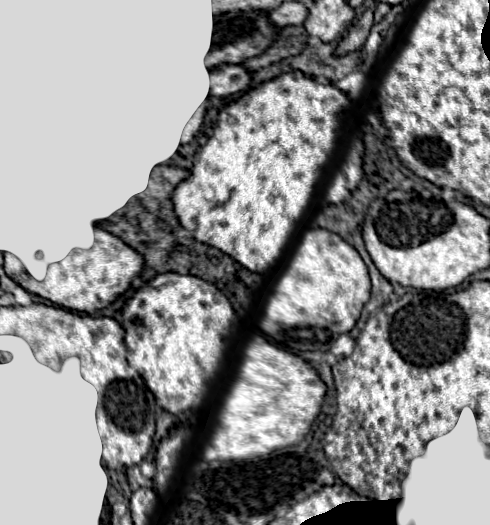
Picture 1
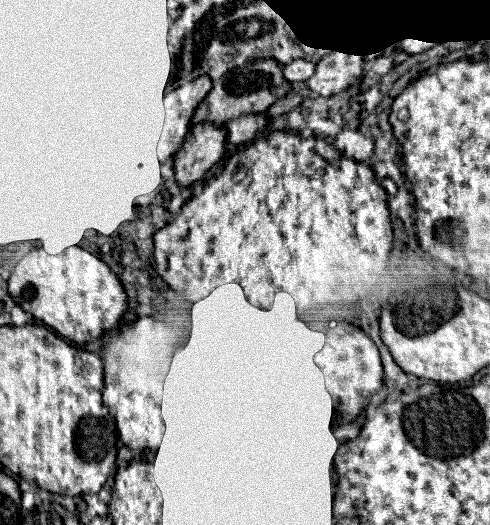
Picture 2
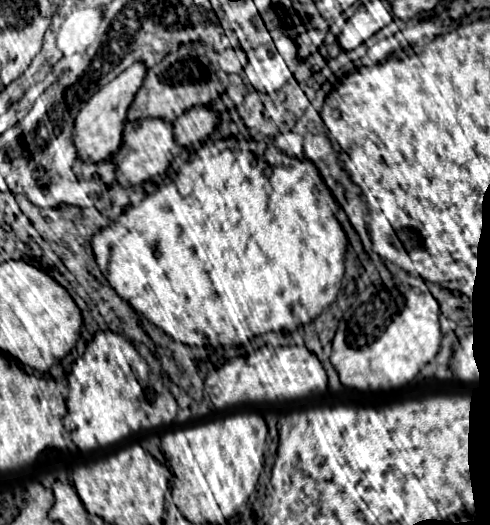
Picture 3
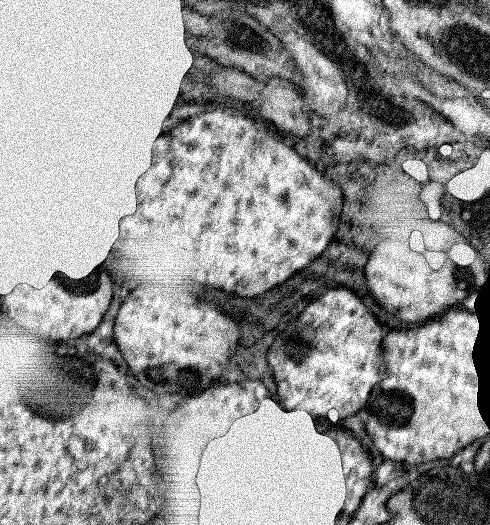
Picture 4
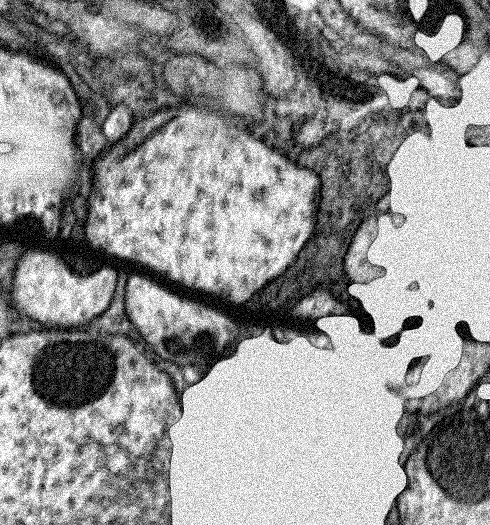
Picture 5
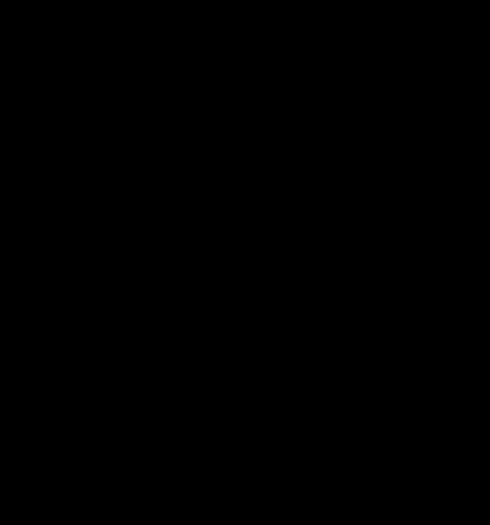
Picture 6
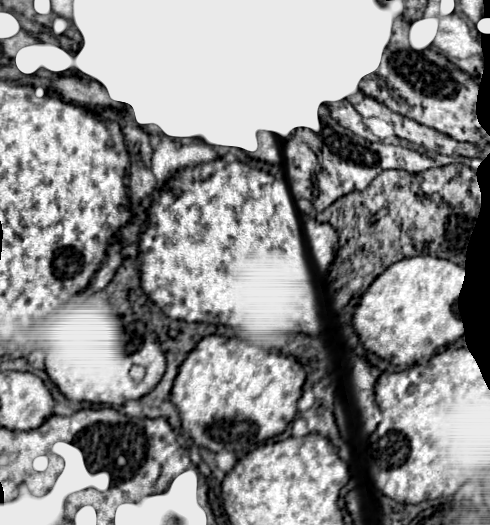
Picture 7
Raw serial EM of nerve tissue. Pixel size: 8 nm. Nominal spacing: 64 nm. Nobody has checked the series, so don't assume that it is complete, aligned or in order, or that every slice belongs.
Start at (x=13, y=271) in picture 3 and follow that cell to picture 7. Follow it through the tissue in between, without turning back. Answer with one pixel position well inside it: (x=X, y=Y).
(x=413, y=308)

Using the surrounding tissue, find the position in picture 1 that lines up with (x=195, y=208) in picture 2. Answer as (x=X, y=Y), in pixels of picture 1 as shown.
(x=208, y=156)

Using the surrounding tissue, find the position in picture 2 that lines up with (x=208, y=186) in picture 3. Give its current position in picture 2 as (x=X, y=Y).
(x=261, y=174)

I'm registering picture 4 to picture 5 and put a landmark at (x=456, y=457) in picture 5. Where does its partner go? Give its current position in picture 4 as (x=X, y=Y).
(x=443, y=501)

